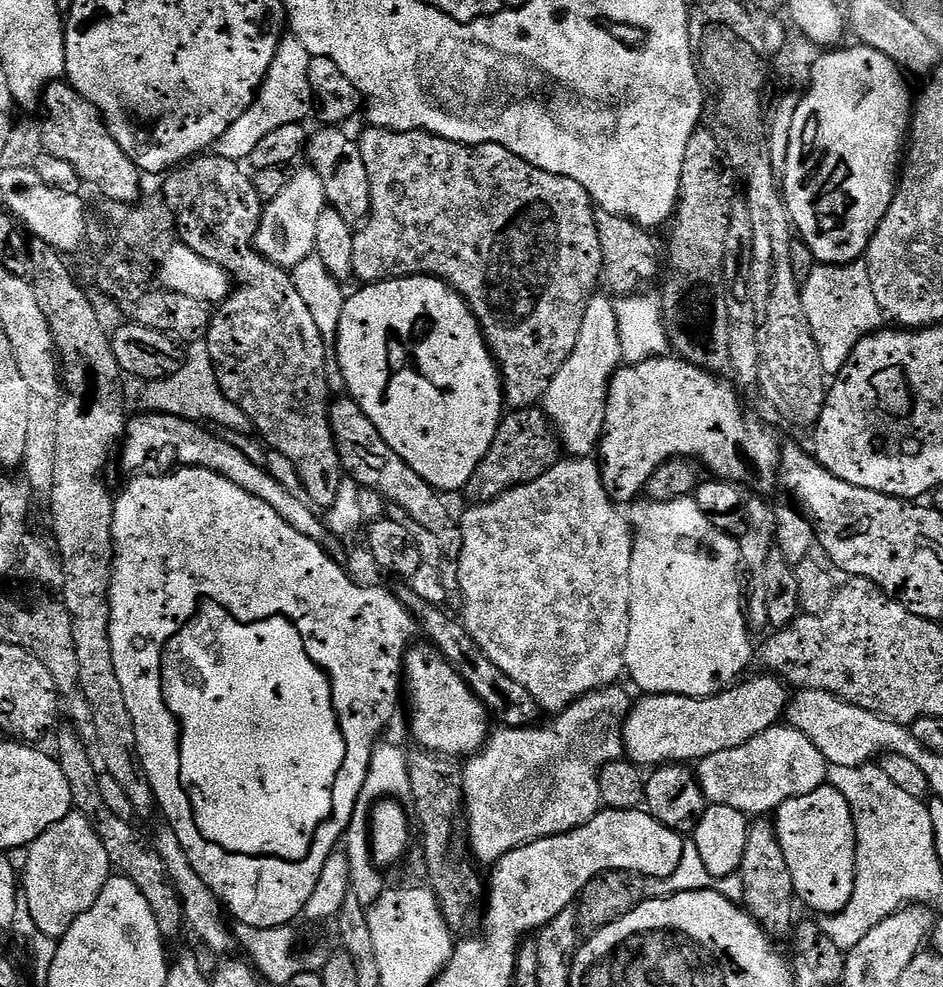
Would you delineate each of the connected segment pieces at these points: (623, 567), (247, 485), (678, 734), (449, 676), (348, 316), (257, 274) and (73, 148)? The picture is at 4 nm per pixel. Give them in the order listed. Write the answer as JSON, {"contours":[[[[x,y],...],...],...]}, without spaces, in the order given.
{"contours":[[[[564,458],[537,480],[532,480],[528,484],[519,484],[509,492],[502,493],[497,500],[477,503],[458,520],[461,554],[456,559],[456,565],[458,565],[458,584],[464,604],[462,623],[482,649],[482,653],[506,675],[524,686],[541,709],[548,714],[563,712],[587,692],[596,692],[599,688],[615,685],[619,681],[616,679],[625,675],[624,651],[630,626],[630,558],[634,532],[629,521],[627,524],[620,517],[620,512],[615,506],[617,507],[613,497],[609,496],[604,488],[600,465],[595,459]]],[[[148,412],[141,414],[127,421],[124,425],[125,437],[122,441],[122,452],[124,448],[124,464],[128,468],[136,468],[132,470],[144,470],[148,463],[151,462],[155,456],[160,456],[165,452],[168,456],[176,456],[176,464],[180,466],[195,466],[197,468],[210,468],[213,472],[220,473],[228,480],[233,480],[235,484],[241,484],[251,496],[256,496],[262,502],[266,502],[273,510],[276,511],[287,524],[294,526],[294,530],[298,530],[298,534],[306,534],[306,538],[310,538],[314,542],[321,544],[330,554],[336,554],[339,550],[341,541],[329,531],[327,523],[323,519],[320,520],[315,516],[313,505],[307,499],[295,496],[290,489],[284,484],[279,484],[274,477],[268,472],[263,472],[250,457],[244,452],[239,452],[232,444],[227,444],[224,440],[219,440],[216,436],[211,436],[207,432],[206,427],[201,426],[197,421],[184,419],[182,417],[168,416],[166,413]]],[[[771,674],[759,675],[753,680],[741,679],[714,696],[641,695],[641,700],[633,703],[632,711],[624,721],[627,759],[637,766],[699,762],[710,754],[734,750],[734,746],[750,742],[750,738],[762,734],[767,728],[777,727],[789,705],[789,689],[785,681]]],[[[417,646],[409,647],[405,658],[404,658],[404,670],[402,673],[402,688],[406,693],[406,700],[408,696],[408,720],[412,723],[412,736],[417,740],[419,747],[423,749],[423,751],[429,754],[435,754],[440,758],[449,758],[448,756],[464,756],[463,758],[471,758],[476,755],[477,752],[480,751],[481,748],[484,747],[486,741],[488,741],[488,737],[490,735],[490,727],[488,728],[488,722],[490,723],[490,715],[488,710],[481,704],[478,697],[475,696],[470,690],[470,686],[466,684],[459,677],[459,674],[452,669],[451,665],[440,655],[440,653],[436,650],[433,650],[431,647],[428,648],[416,648]]],[[[403,276],[401,280],[377,280],[363,285],[361,292],[347,297],[344,302],[341,320],[338,322],[336,337],[334,339],[334,360],[340,363],[340,376],[348,387],[347,395],[360,405],[366,418],[377,427],[378,434],[385,440],[391,450],[405,460],[426,483],[441,493],[459,493],[470,482],[474,470],[486,458],[486,450],[496,437],[500,428],[500,421],[506,412],[506,397],[504,395],[504,382],[500,375],[500,366],[488,349],[484,335],[480,333],[480,324],[474,314],[468,309],[468,304],[449,284],[437,280],[435,276]]],[[[201,154],[191,162],[185,163],[183,166],[177,167],[168,176],[162,188],[164,202],[175,220],[175,231],[178,233],[179,239],[190,248],[195,254],[201,255],[202,258],[216,263],[222,270],[229,273],[232,280],[239,285],[229,298],[219,305],[218,311],[212,317],[212,324],[209,326],[208,335],[206,337],[209,344],[210,358],[216,365],[217,382],[221,386],[221,394],[235,408],[235,411],[241,416],[244,415],[250,423],[256,427],[256,432],[277,452],[280,456],[285,456],[290,463],[296,467],[296,472],[300,475],[300,484],[304,487],[303,495],[317,509],[328,510],[332,507],[336,495],[339,492],[339,486],[342,481],[342,469],[339,456],[339,450],[336,447],[336,441],[333,439],[331,418],[329,416],[330,399],[328,400],[328,360],[330,364],[330,348],[323,338],[323,334],[318,328],[318,324],[314,322],[313,315],[310,314],[309,307],[303,302],[302,297],[295,289],[291,275],[285,269],[274,266],[264,257],[264,255],[256,248],[256,231],[260,225],[260,214],[262,211],[262,199],[260,200],[260,192],[252,185],[252,180],[246,173],[240,169],[241,165],[234,160],[228,160],[219,154]]],[[[71,83],[49,84],[42,99],[44,122],[39,125],[43,151],[69,163],[81,181],[93,184],[103,199],[134,205],[141,199],[142,173],[136,163],[120,149],[100,111],[74,91]]]]}

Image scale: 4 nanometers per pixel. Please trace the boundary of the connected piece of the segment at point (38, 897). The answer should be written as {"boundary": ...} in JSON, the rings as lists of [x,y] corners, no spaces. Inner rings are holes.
{"boundary":[[[69,812],[62,822],[50,826],[40,837],[27,845],[28,857],[22,872],[22,893],[29,903],[30,916],[42,934],[59,938],[98,898],[102,886],[112,872],[106,858],[106,846],[92,829],[92,823],[79,812]]]}

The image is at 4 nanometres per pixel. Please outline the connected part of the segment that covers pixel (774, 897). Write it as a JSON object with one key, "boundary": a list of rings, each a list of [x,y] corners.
{"boundary":[[[760,818],[748,829],[745,854],[742,856],[738,879],[744,887],[743,907],[749,916],[765,930],[773,928],[776,932],[787,933],[790,928],[788,919],[792,916],[794,893],[786,860],[780,850],[780,843],[776,838],[776,829],[767,819]]]}

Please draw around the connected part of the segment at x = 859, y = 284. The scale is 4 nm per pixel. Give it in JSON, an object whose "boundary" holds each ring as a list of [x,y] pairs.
{"boundary":[[[864,262],[855,264],[820,264],[808,276],[808,281],[803,281],[801,290],[801,304],[804,307],[805,318],[808,320],[809,330],[818,344],[818,351],[822,356],[822,366],[828,378],[836,378],[847,369],[848,360],[852,351],[858,346],[860,340],[877,331],[880,323],[885,323],[886,317],[878,306],[878,298],[874,298],[874,290],[870,286],[868,265]]]}

